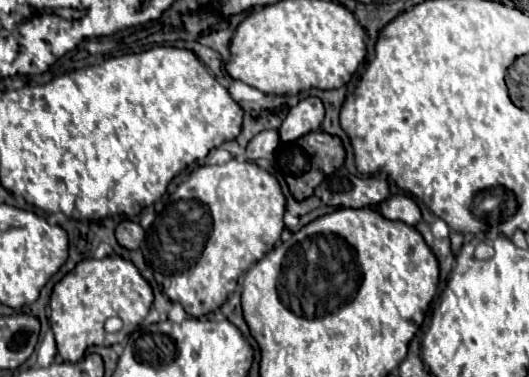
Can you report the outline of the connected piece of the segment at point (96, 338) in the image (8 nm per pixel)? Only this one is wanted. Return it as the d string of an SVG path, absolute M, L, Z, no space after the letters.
M105 257L105 259L83 259L69 271L51 293L51 331L57 341L57 351L63 361L79 361L87 347L105 345L107 333L103 329L105 319L121 317L123 331L135 331L149 313L153 303L153 293L149 283L141 277L137 267L123 257Z

